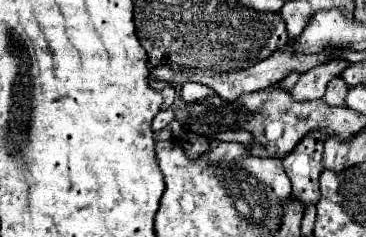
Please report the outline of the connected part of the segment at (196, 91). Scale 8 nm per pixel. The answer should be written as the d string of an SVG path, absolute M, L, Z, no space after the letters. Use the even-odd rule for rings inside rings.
M184 83L180 87L180 97L184 101L198 101L200 97L206 97L208 93L212 93L212 89L206 85L200 85L200 83Z

